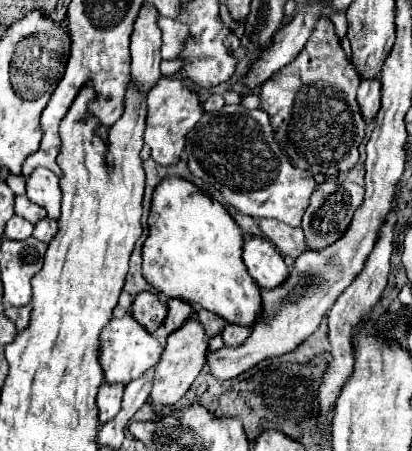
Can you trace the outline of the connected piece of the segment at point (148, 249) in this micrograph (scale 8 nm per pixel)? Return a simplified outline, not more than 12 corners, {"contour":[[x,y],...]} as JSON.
{"contour":[[196,184],[152,196],[142,274],[168,298],[252,326],[288,278]]}

